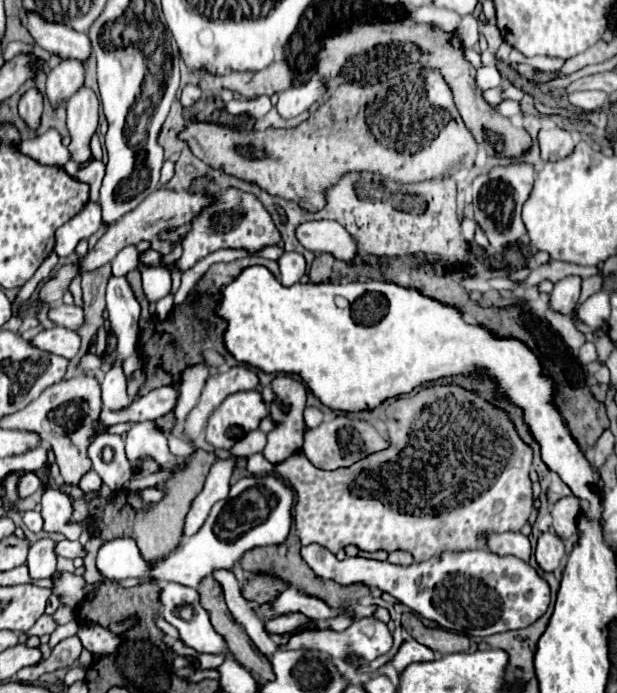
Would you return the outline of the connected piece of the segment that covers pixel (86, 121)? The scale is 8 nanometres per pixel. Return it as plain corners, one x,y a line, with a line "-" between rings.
80,88
66,102
68,130
72,142
68,144
70,158
86,168
94,158
90,152
90,138
98,128
98,98
90,88

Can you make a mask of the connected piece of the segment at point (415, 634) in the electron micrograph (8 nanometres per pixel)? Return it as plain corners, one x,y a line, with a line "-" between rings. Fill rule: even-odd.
402,614
402,626
410,628
410,634
416,642
424,644
434,652
440,652
440,654
468,652
470,640
466,636
460,636
456,632
448,632
442,628
426,628
414,614

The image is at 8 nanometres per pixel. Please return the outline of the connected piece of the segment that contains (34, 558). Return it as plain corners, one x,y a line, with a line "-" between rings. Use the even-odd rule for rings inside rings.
38,540
28,550
26,566
30,568
30,576
34,580
52,578
56,572
56,552
54,552
54,540

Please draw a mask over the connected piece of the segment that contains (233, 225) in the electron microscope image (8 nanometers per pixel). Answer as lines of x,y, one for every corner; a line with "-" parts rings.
208,176
194,178
188,192
208,192
212,196
212,202
204,206
196,218
192,218
190,232
182,236
182,256
178,260
180,270
192,268
200,258
220,248
244,248
250,254
256,254
262,248
276,246
280,242
280,232
270,212
254,194
242,192
238,188
216,188

